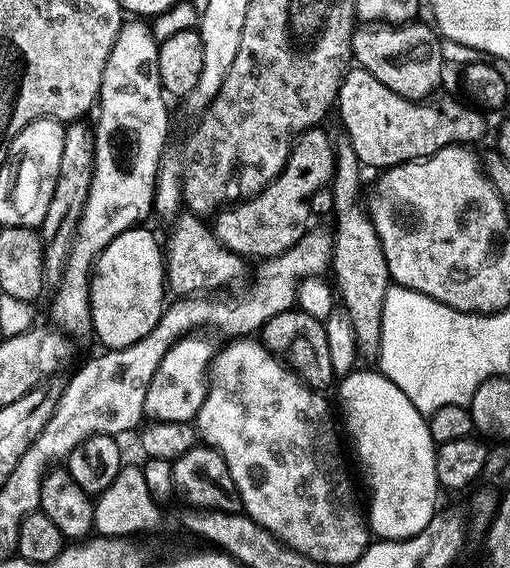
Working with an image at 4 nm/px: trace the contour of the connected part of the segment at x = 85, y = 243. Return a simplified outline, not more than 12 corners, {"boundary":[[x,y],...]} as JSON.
{"boundary":[[124,23],[101,74],[95,169],[53,316],[156,203],[167,144],[160,41]]}

